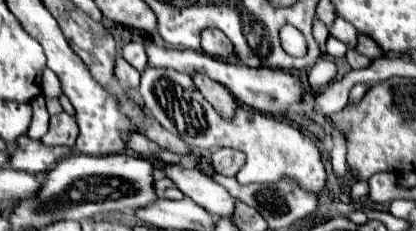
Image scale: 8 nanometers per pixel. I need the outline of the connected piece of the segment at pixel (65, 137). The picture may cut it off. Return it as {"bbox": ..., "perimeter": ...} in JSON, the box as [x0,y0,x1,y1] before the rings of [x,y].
{"bbox":[41,111,79,147],"perimeter":[[[63,111],[63,113],[51,117],[49,131],[41,141],[45,141],[45,145],[69,145],[69,147],[73,147],[77,133],[79,133],[79,129],[77,129],[75,117],[71,117],[69,113]]]}

